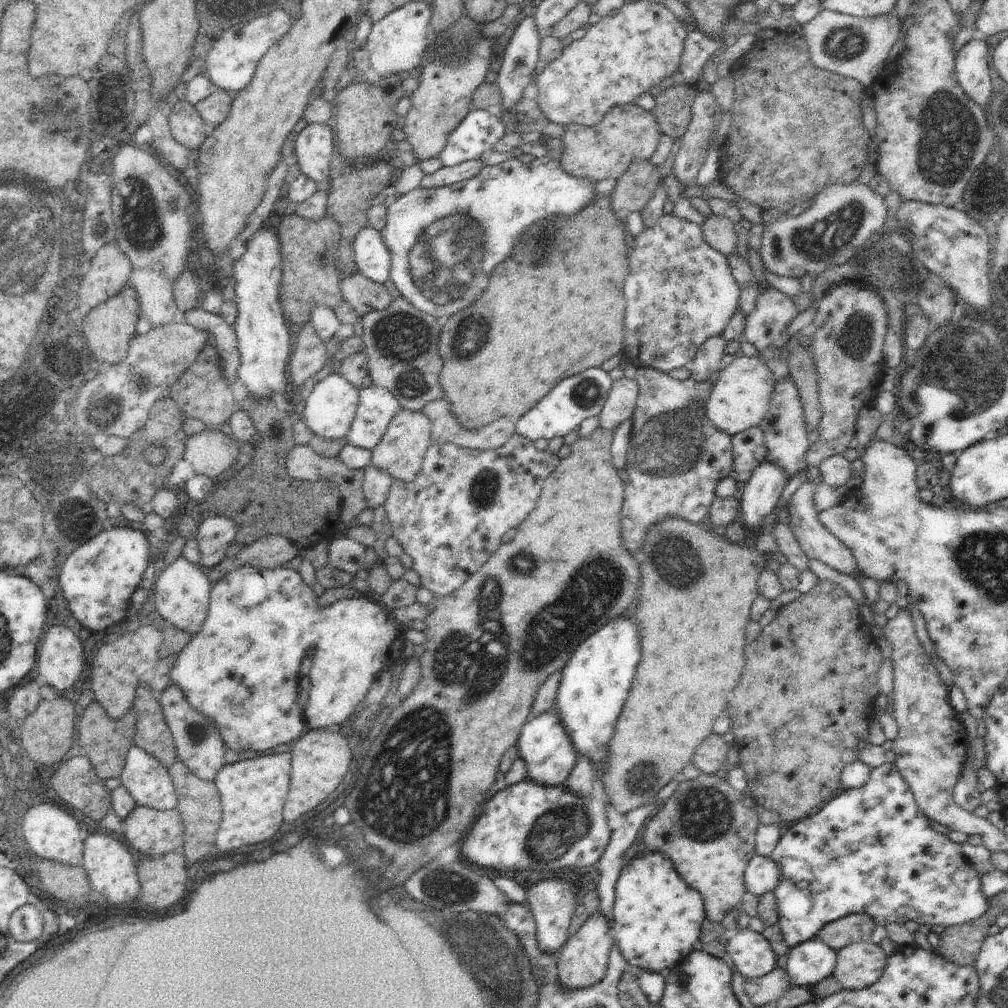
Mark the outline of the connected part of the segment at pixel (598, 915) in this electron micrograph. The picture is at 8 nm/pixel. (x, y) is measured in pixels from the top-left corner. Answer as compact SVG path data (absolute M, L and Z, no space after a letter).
M598 909L590 914L588 920L576 934L570 936L558 957L558 980L564 990L578 990L598 984L606 976L609 956L615 950L615 939L612 936L608 918Z

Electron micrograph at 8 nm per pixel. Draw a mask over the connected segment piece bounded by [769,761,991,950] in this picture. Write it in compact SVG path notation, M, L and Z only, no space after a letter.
M886 761L882 766L874 768L870 772L869 780L864 786L846 791L840 790L838 794L827 803L817 808L811 816L806 816L806 818L801 819L797 823L791 824L769 857L781 870L780 881L776 888L774 888L773 894L775 895L779 912L781 932L788 949L790 950L794 948L794 946L798 946L798 944L803 944L817 937L818 932L820 932L826 924L830 924L830 922L835 922L844 916L855 913L868 914L874 918L875 925L884 927L893 923L905 925L908 921L914 921L920 926L930 926L930 928L932 928L934 925L939 925L945 929L976 920L980 918L982 914L986 914L986 912L989 911L991 900L984 896L980 874L970 865L970 862L968 862L966 856L962 853L962 844L952 842L947 835L935 832L930 827L928 820L929 819L921 813L920 808L918 808L916 798L912 790L910 790L910 786L903 780L895 764Z

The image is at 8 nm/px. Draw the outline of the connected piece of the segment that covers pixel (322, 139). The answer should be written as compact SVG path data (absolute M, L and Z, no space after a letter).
M327 124L306 126L296 140L296 159L302 173L316 183L326 180L332 168L334 132Z

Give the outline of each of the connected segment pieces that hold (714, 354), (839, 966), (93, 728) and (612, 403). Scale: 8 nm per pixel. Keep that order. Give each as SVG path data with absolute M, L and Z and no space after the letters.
M721 335L708 338L700 348L696 355L692 358L689 365L691 377L696 382L704 382L708 378L712 378L714 374L719 373L722 369L720 362L725 355L727 343Z
M860 940L837 951L833 976L842 988L869 988L884 973L887 956L878 944Z
M92 700L81 716L78 732L78 744L85 750L91 766L94 768L98 779L103 783L109 778L120 778L124 769L125 759L128 750L133 746L135 736L136 708L132 706L126 716L112 720L100 702Z
M621 380L613 382L608 399L599 413L600 428L616 433L618 426L628 419L633 419L639 386L633 380Z

